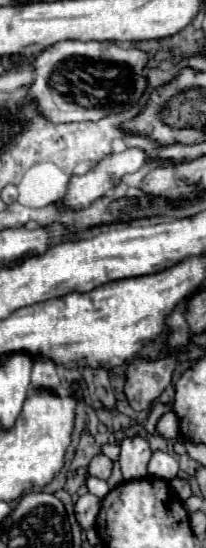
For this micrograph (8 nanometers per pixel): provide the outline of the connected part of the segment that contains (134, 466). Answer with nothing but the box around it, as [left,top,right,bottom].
[120,437,152,479]

